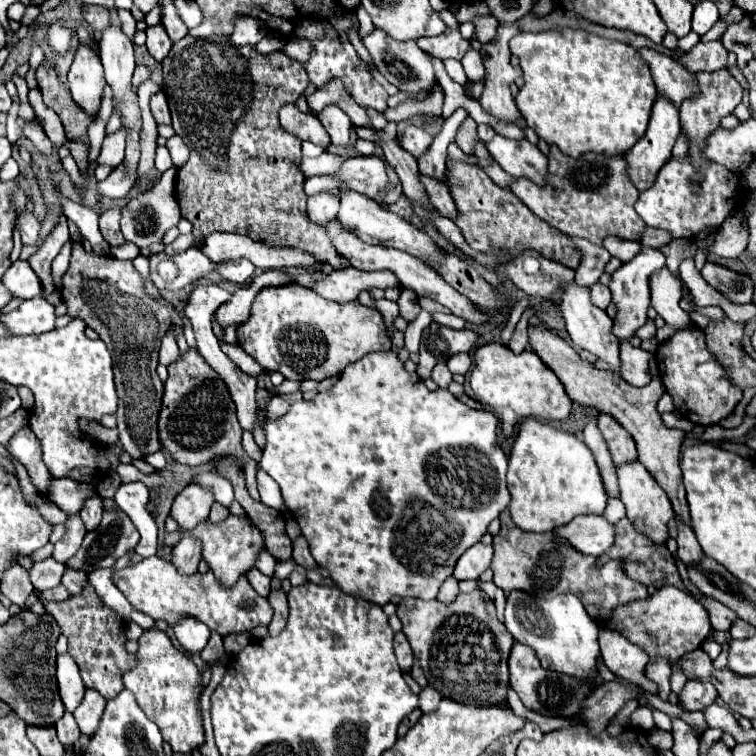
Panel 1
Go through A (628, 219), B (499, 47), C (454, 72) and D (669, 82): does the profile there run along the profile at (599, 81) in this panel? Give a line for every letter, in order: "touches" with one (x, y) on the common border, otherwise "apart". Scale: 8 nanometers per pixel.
A: touches (585, 152)
B: touches (509, 42)
C: apart
D: touches (649, 71)

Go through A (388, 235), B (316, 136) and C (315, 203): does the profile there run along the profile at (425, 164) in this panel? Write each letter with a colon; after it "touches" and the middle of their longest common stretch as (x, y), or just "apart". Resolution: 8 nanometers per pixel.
A: apart
B: apart
C: apart

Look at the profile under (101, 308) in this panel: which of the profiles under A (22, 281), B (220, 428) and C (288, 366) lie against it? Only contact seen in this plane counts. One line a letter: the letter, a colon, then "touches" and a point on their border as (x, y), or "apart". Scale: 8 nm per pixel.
A: apart
B: touches (158, 417)
C: apart

